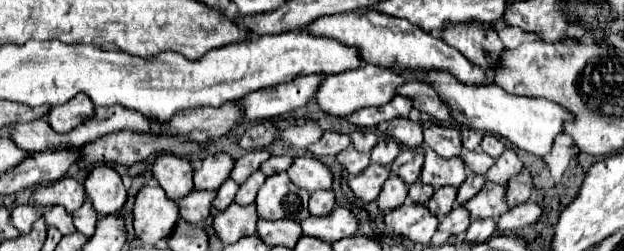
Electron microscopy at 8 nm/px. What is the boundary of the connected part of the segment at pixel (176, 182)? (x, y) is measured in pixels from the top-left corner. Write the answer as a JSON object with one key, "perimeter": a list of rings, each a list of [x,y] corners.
{"perimeter":[[[161,154],[153,162],[153,178],[165,190],[167,198],[175,202],[193,190],[191,174],[193,174],[193,168],[189,160],[183,156]]]}

